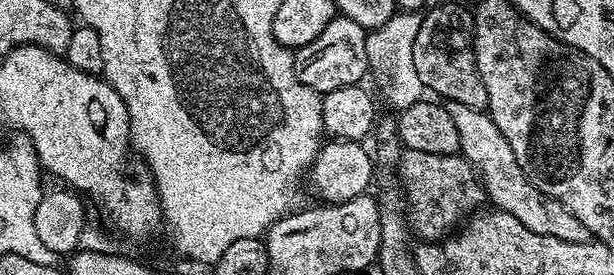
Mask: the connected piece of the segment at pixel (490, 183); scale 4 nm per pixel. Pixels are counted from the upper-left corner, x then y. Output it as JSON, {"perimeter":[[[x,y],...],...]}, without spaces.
{"perimeter":[[[449,103],[448,109],[452,120],[456,122],[456,132],[460,132],[460,153],[474,166],[482,179],[482,188],[487,199],[497,209],[508,212],[528,228],[528,232],[536,232],[542,236],[556,236],[556,240],[565,242],[589,242],[592,236],[572,212],[565,210],[552,196],[541,194],[528,180],[528,176],[520,168],[516,160],[516,152],[512,152],[512,144],[504,140],[500,128],[496,128],[486,110],[468,108],[465,104]]]}

